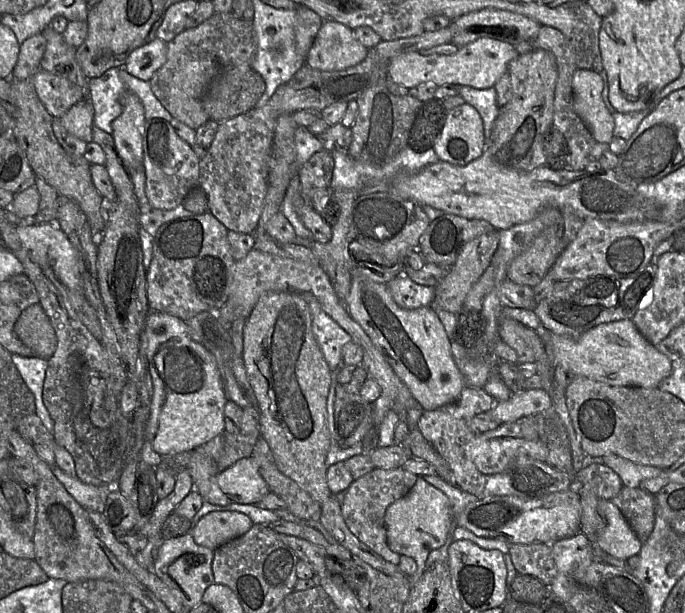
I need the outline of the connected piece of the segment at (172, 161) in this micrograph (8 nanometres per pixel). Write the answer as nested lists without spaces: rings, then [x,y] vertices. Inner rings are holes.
[[[164,119],[146,120],[142,140],[145,192],[149,206],[171,210],[182,205],[190,190],[199,186],[201,159],[195,154],[192,147],[179,137],[171,124]]]

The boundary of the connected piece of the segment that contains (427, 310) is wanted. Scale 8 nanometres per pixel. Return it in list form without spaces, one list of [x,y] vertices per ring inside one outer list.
[[[355,277],[345,305],[424,410],[435,410],[459,398],[467,385],[454,360],[451,340],[431,306],[404,309],[395,302],[388,283]]]

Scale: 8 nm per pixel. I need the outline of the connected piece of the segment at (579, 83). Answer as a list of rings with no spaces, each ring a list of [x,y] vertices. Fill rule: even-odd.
[[[578,69],[572,79],[573,107],[597,143],[609,144],[614,137],[614,117],[603,101],[600,73]]]

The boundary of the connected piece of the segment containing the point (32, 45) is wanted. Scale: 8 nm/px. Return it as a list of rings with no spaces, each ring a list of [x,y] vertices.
[[[42,33],[31,36],[21,43],[18,60],[10,78],[14,80],[32,78],[40,68],[40,61],[43,57],[45,47],[46,41]]]

